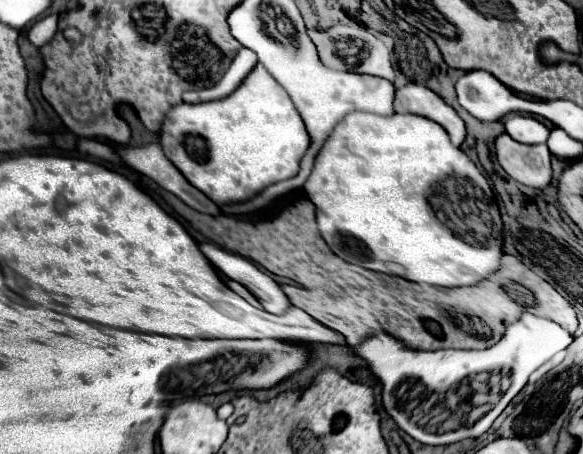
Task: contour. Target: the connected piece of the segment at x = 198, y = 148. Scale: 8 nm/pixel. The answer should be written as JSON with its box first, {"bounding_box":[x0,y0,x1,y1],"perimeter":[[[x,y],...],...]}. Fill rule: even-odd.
{"bounding_box":[160,64,310,204],"perimeter":[[[258,64],[252,76],[242,82],[242,86],[230,96],[206,104],[178,104],[174,106],[160,130],[160,142],[168,160],[214,204],[234,204],[246,202],[260,194],[264,188],[294,178],[300,168],[300,160],[310,146],[310,136],[306,132],[304,120],[300,118],[294,102],[286,90],[270,76],[270,72]]]}

